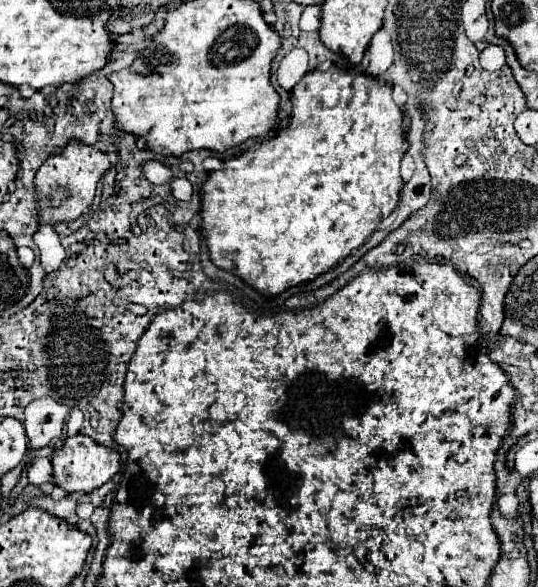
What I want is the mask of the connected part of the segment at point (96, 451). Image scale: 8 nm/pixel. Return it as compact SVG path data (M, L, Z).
M75 434L75 436L67 436L63 446L55 450L55 454L51 456L51 464L53 464L53 482L63 488L65 492L81 492L81 494L89 494L95 488L103 486L105 482L109 482L115 472L119 470L119 452L113 448L105 448L99 446L97 442L93 442L89 436L85 434Z

